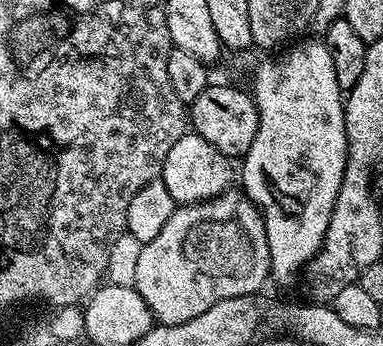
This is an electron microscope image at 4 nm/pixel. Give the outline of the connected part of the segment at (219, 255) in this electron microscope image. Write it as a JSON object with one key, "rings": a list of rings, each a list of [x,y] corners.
{"rings":[[[239,188],[219,193],[208,201],[197,205],[181,205],[166,219],[166,227],[140,246],[138,271],[134,271],[135,288],[150,307],[153,318],[161,325],[186,323],[194,315],[214,307],[222,299],[234,299],[247,293],[256,293],[259,285],[269,280],[272,272],[270,263],[271,245],[266,243],[266,227],[256,204],[245,197]]]}

